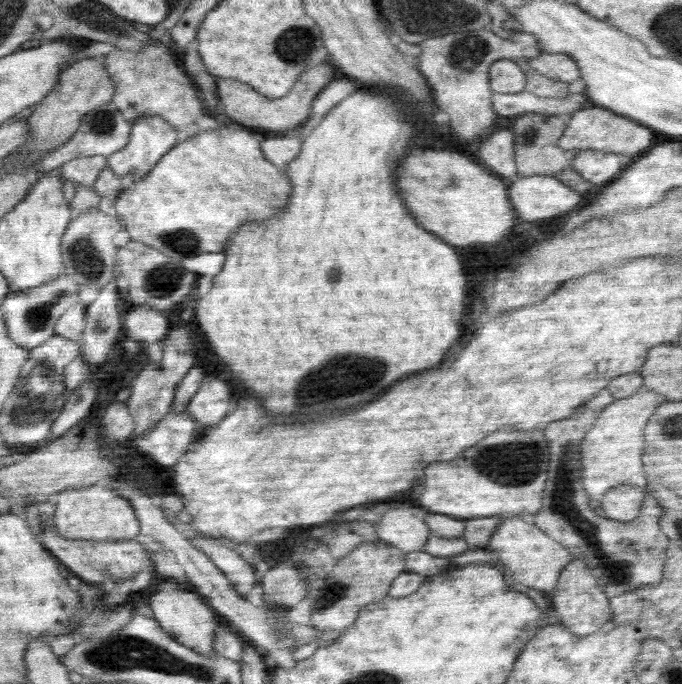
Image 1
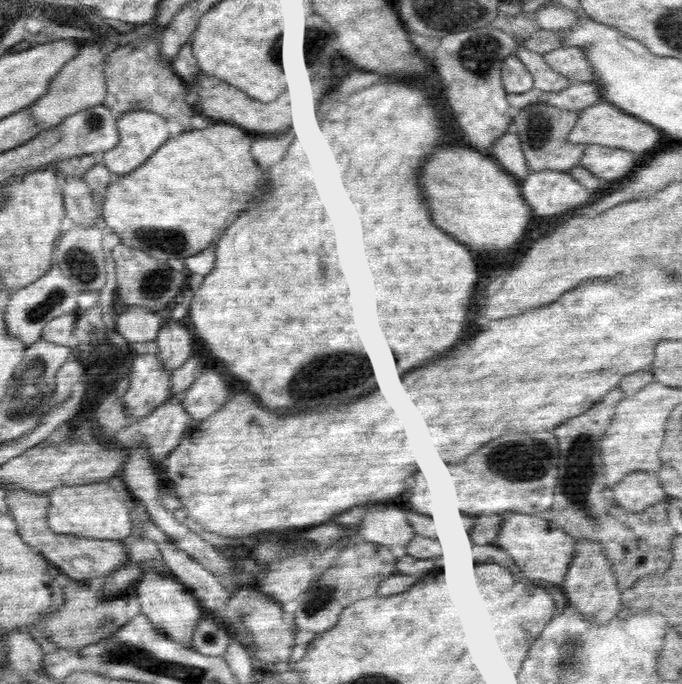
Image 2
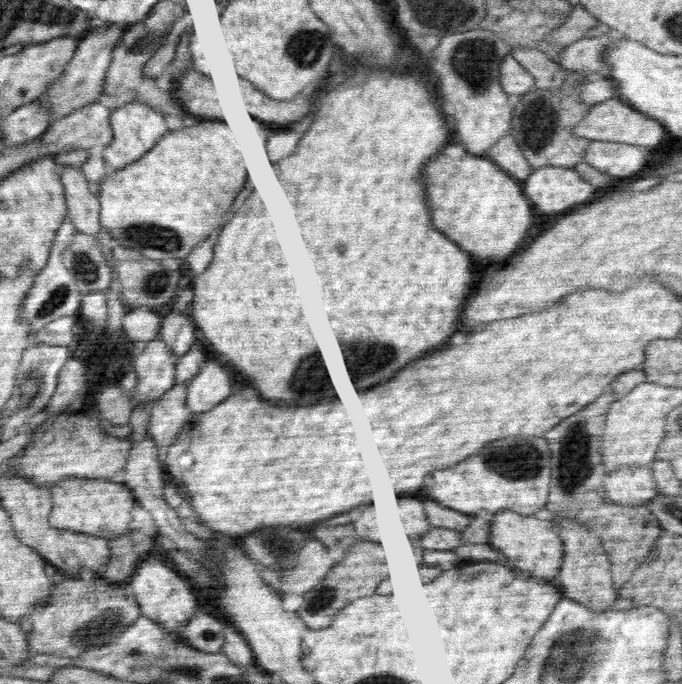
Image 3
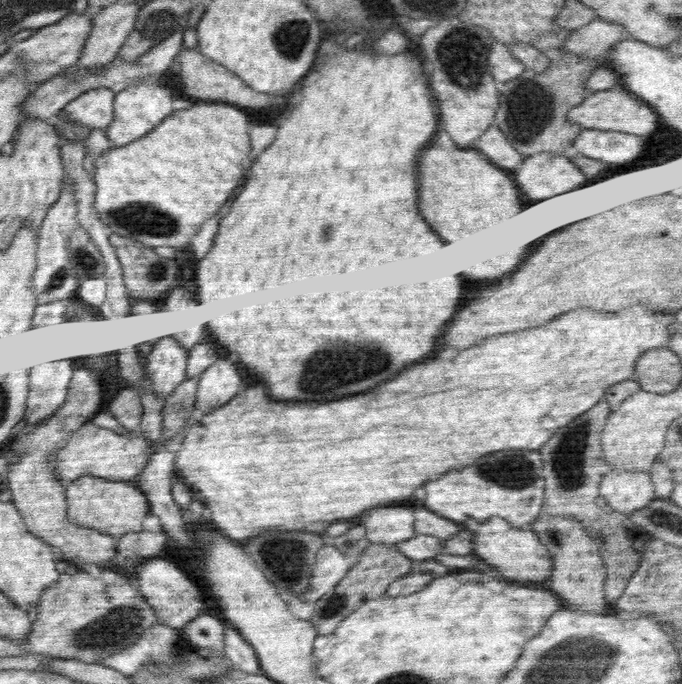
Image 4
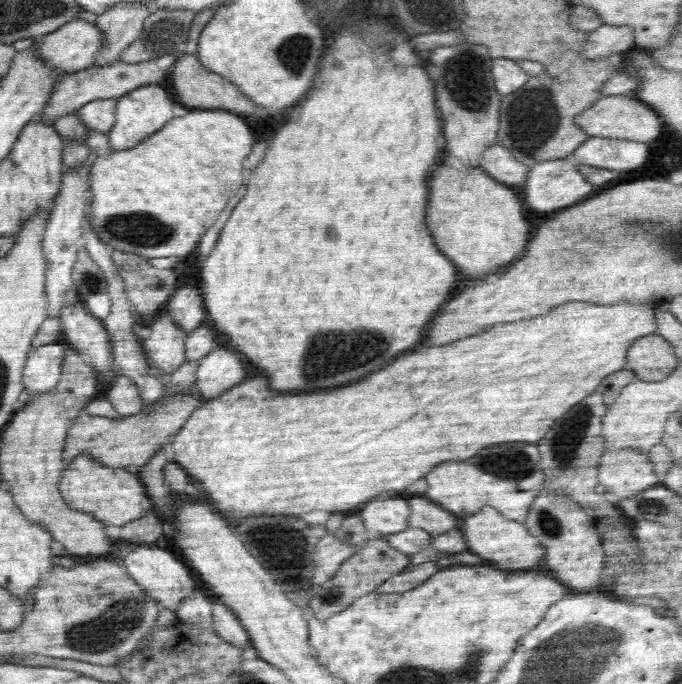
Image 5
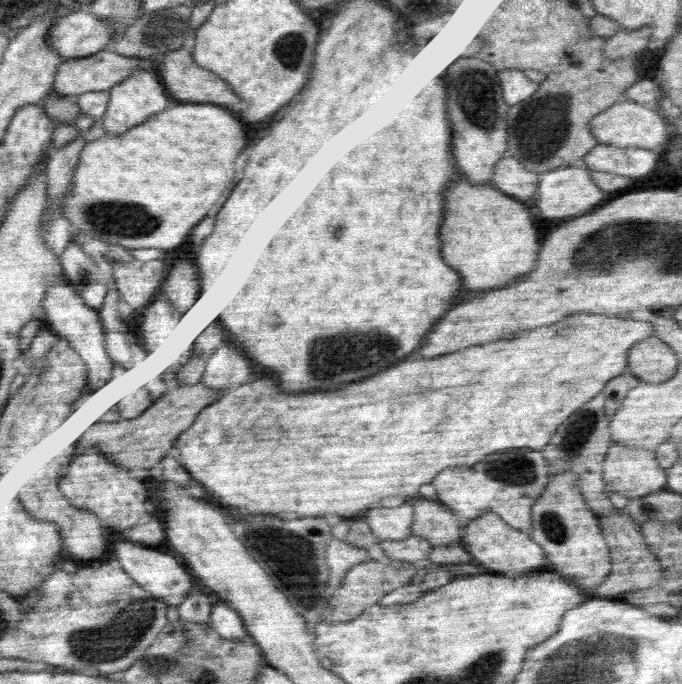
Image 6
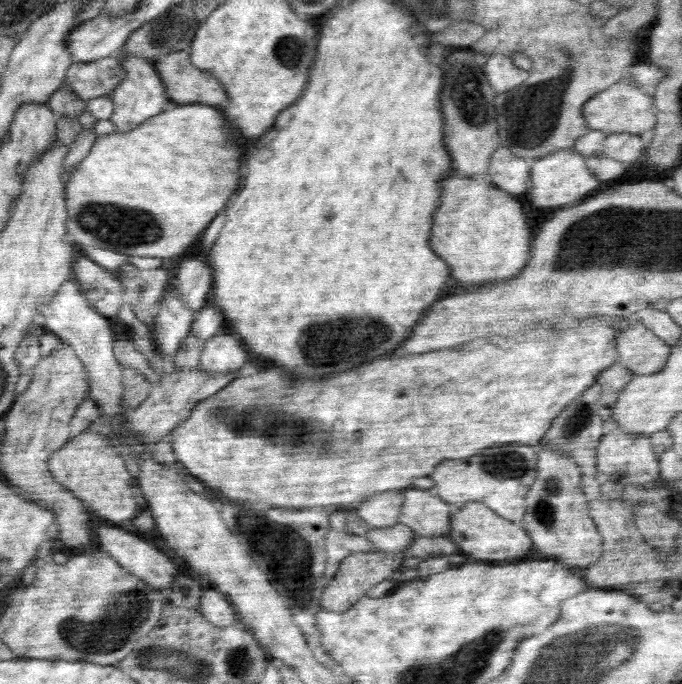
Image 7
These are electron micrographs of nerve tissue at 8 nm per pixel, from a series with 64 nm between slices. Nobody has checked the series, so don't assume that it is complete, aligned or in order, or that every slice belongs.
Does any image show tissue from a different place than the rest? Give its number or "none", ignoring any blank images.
none

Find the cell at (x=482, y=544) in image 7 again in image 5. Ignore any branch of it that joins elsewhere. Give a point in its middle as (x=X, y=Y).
(x=508, y=543)

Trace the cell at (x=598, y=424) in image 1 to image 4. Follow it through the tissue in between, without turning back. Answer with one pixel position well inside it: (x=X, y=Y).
(x=633, y=435)

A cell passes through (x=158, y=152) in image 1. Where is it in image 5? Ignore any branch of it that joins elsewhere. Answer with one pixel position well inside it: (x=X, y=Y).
(x=140, y=114)

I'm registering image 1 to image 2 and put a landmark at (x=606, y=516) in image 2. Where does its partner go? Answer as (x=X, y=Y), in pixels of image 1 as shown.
(x=593, y=519)

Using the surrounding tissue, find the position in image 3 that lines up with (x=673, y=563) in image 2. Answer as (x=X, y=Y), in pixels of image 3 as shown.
(x=669, y=563)

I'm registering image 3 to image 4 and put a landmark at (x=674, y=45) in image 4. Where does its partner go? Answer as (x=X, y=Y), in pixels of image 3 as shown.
(x=681, y=51)

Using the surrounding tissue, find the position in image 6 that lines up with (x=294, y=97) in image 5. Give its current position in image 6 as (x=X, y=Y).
(x=291, y=94)

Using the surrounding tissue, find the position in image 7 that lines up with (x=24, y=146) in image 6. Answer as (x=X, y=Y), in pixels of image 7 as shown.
(x=31, y=154)

